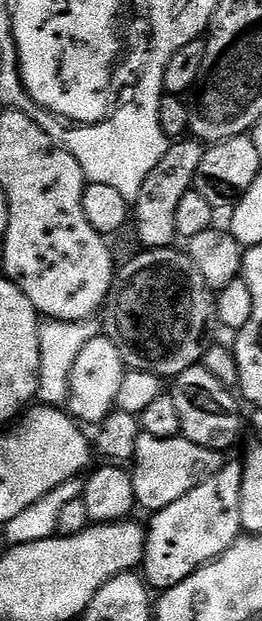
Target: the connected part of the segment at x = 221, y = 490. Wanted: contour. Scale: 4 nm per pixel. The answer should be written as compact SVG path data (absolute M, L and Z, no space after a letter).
M225 463L206 482L190 494L182 494L178 502L170 502L146 524L146 546L142 576L149 589L163 590L186 582L205 564L216 560L242 534L240 526L240 491L242 490L241 465Z

